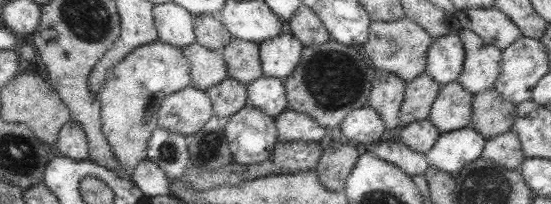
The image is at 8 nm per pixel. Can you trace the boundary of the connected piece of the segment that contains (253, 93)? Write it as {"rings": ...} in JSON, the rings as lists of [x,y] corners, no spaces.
{"rings":[[[261,76],[246,84],[246,106],[253,107],[274,118],[286,109],[286,95],[283,80]]]}

